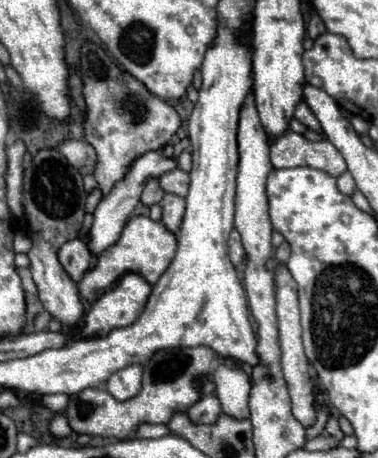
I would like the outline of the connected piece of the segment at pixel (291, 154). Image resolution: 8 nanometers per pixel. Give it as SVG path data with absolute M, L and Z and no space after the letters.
M286 130L278 138L270 140L270 160L274 168L310 166L324 170L334 178L346 172L342 154L326 138L320 142L310 142L302 134L296 134L292 130Z

